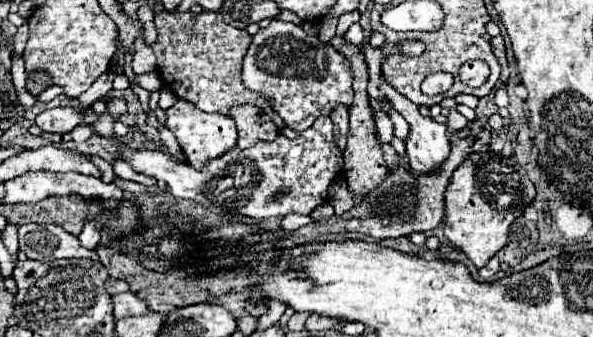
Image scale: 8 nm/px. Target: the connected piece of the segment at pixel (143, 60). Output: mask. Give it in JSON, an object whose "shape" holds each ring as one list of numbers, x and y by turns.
{"shape":[[143,35,137,37,137,41,135,41,135,55,133,55,131,67,133,67,135,75,151,73,151,71,157,69,157,65,155,65,155,53,153,53,151,47,147,47,143,43]]}

